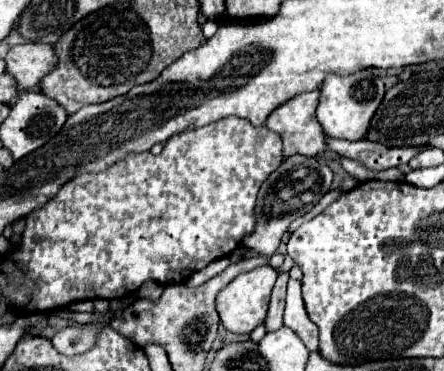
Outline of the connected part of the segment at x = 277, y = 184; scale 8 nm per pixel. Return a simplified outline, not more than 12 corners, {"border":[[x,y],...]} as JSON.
{"border":[[294,154],[262,184],[242,244],[272,256],[330,190],[320,158]]}

